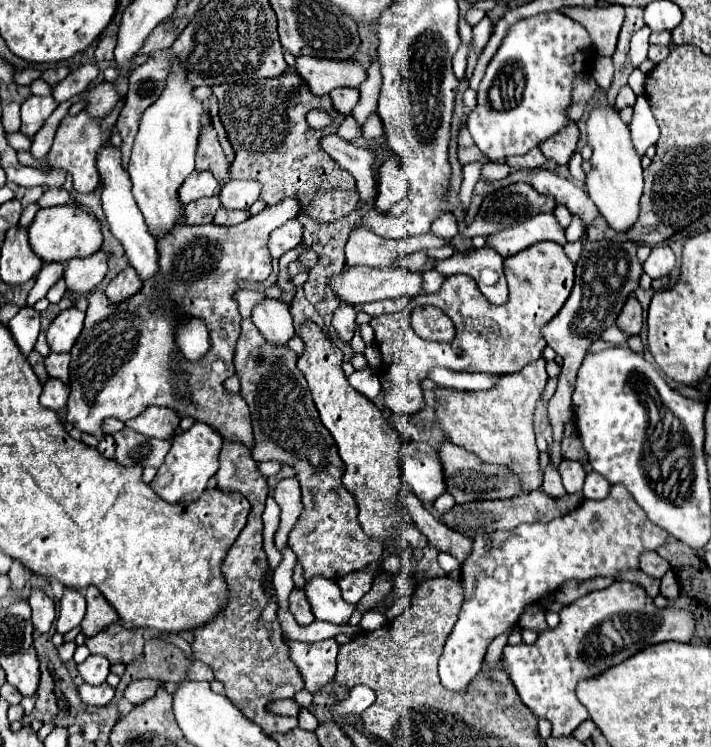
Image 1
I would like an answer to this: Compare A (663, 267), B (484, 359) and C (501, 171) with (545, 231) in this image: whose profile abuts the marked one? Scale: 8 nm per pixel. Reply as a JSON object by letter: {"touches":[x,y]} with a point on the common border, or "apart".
{"A":"apart","B":{"touches":[533,244]},"C":"apart"}

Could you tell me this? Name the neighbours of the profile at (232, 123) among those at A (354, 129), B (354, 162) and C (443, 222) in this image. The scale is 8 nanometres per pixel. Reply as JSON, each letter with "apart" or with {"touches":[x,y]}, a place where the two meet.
{"A":{"touches":[339,124]},"B":{"touches":[339,164]},"C":"apart"}

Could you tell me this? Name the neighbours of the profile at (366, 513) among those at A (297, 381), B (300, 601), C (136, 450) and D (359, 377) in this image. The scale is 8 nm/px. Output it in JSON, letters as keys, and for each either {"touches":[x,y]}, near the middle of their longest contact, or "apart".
{"A":{"touches":[337,453]},"B":"apart","C":"apart","D":{"touches":[359,392]}}

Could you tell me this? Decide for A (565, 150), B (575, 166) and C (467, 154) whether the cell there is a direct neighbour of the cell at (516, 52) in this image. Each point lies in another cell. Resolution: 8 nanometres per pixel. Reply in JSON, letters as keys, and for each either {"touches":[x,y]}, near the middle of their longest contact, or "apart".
{"A":{"touches":[553,134]},"B":"apart","C":{"touches":[480,149]}}

